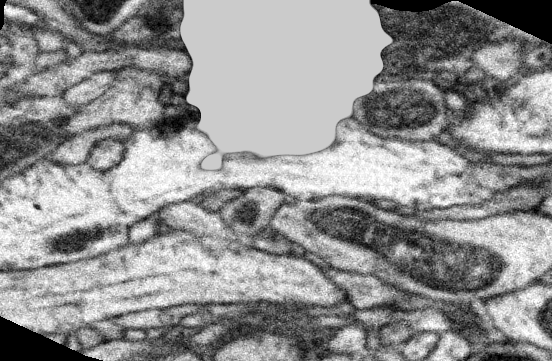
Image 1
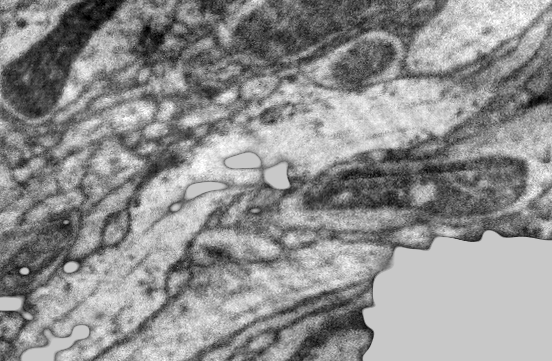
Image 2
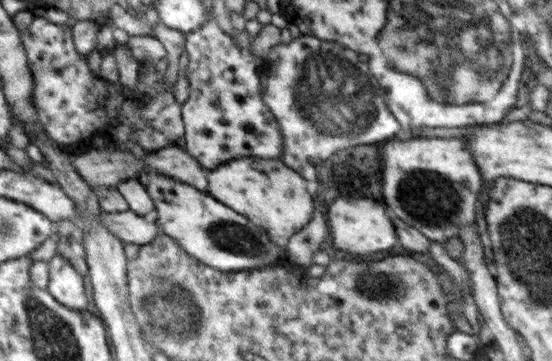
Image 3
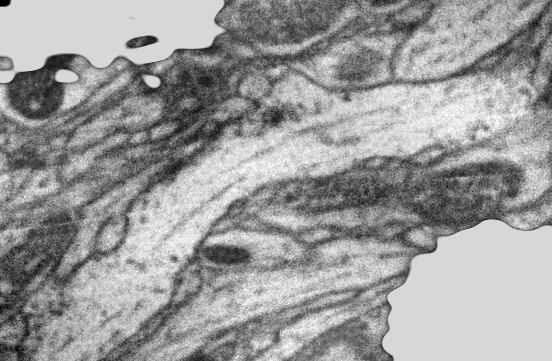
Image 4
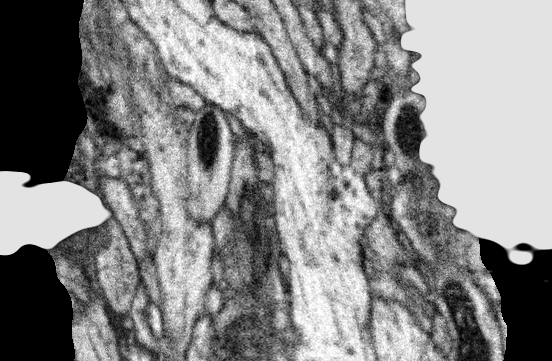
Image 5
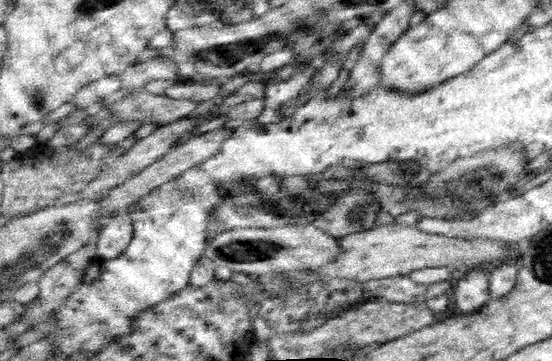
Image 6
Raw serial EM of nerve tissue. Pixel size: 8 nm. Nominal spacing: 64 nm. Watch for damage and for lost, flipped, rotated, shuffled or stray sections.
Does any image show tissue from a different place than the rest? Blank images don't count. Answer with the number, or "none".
3

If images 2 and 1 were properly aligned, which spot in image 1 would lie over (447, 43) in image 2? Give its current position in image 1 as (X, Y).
(489, 129)

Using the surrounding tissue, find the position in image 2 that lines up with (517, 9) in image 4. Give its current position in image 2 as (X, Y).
(518, 9)

